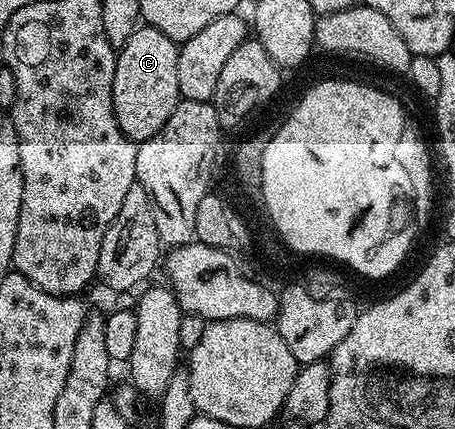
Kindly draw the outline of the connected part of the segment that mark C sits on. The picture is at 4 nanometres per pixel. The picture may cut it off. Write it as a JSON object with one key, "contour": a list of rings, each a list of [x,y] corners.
{"contour":[[[142,24],[128,36],[128,40],[117,51],[112,76],[112,104],[116,112],[119,128],[133,142],[143,142],[172,116],[178,107],[180,95],[176,84],[176,60],[179,43],[173,42],[164,32]]]}

